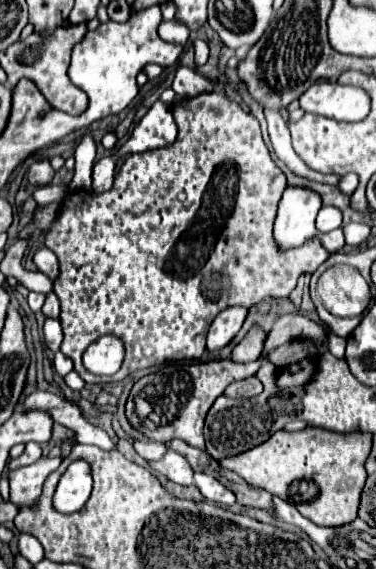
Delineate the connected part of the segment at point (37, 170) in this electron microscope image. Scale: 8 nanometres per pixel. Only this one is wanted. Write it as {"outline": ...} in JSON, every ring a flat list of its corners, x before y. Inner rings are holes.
{"outline":[[43,158,43,160,37,160,31,164,27,176,29,176,29,182,33,186,45,186,45,184,51,184,51,178,53,178,55,170,49,162,49,158]]}

